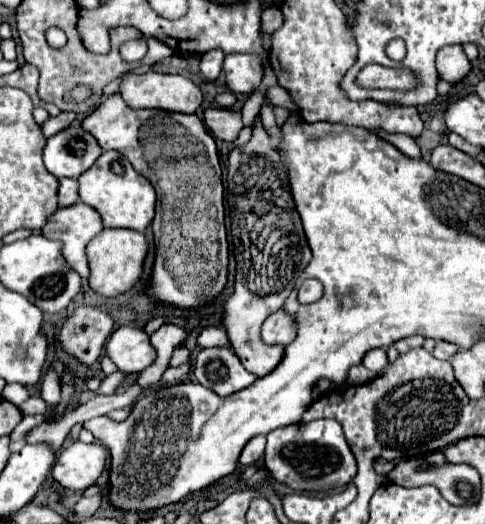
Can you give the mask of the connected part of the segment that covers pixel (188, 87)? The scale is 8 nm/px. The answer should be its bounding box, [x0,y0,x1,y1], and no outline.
[120,71,204,113]

